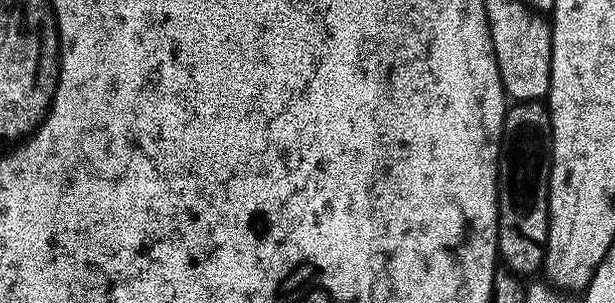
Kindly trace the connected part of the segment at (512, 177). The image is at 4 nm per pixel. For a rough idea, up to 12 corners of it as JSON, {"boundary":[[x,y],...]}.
{"boundary":[[540,101],[505,111],[497,252],[540,271],[549,245],[553,125]]}

